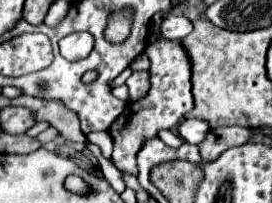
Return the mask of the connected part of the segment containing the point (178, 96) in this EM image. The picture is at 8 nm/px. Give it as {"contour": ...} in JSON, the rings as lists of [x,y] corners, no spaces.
{"contour":[[[154,41],[146,47],[146,55],[150,59],[150,91],[144,99],[140,99],[140,109],[130,105],[122,115],[120,121],[114,121],[110,127],[110,135],[114,139],[114,151],[112,151],[112,163],[126,173],[136,175],[136,153],[144,145],[146,139],[156,137],[160,129],[174,129],[184,115],[194,107],[192,99],[192,65],[186,49],[180,41]]]}

